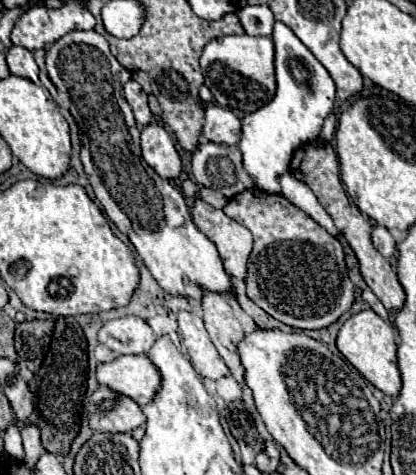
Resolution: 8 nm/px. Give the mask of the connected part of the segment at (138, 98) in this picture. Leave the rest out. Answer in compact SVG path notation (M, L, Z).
M130 79L126 85L124 85L124 97L126 101L130 103L132 111L134 111L134 117L136 117L136 125L142 129L146 127L150 121L152 121L152 113L148 109L148 101L146 101L146 93L142 91L142 87Z

